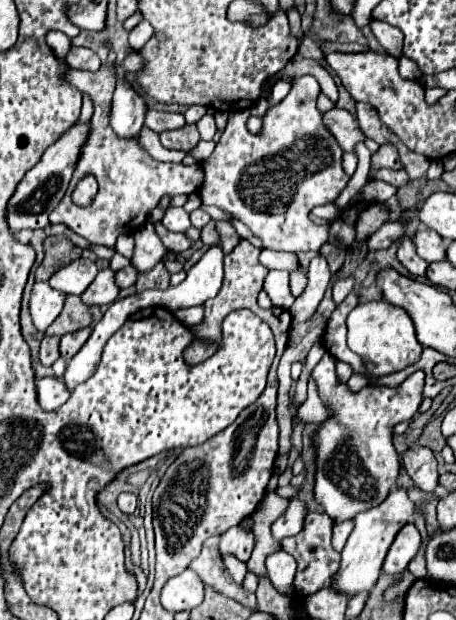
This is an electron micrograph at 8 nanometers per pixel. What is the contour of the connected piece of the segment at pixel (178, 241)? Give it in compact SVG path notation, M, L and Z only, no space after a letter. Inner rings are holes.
M155 221L153 227L155 227L159 239L163 241L163 245L167 247L167 251L171 251L171 253L181 253L181 251L185 251L185 249L191 245L189 239L187 239L183 233L167 231L167 229L161 225L161 221Z

